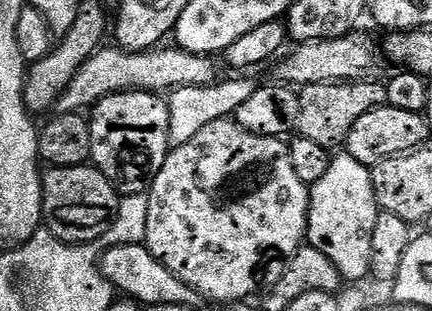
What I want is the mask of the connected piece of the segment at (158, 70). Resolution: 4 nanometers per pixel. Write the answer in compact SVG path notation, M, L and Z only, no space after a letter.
M116 45L102 46L81 67L71 85L65 87L65 92L55 104L56 110L61 113L81 113L92 108L100 99L106 99L108 95L118 95L121 91L169 93L178 87L209 87L218 82L216 58L187 53L180 49L161 50L132 52L123 51Z

